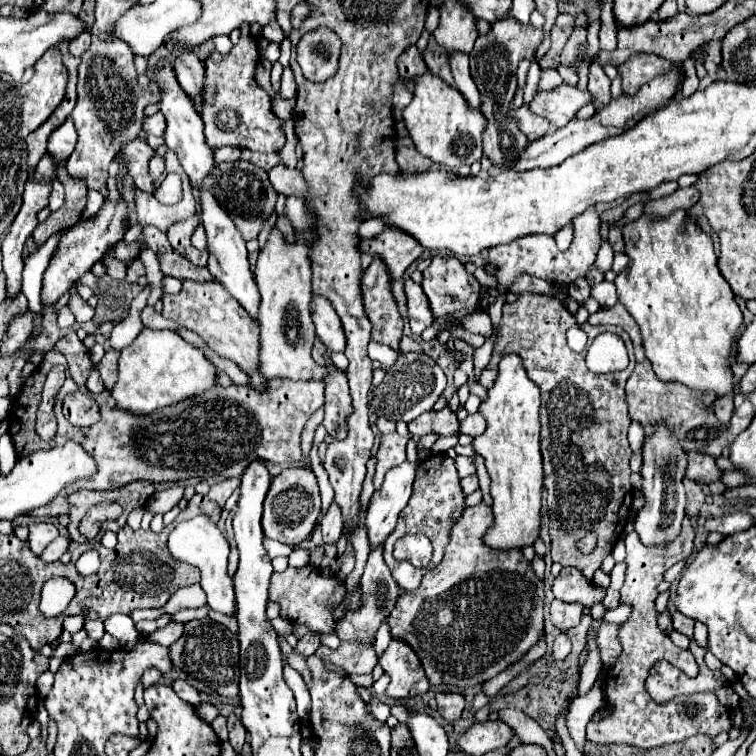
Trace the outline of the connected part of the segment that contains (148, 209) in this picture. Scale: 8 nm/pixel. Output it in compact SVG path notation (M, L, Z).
M167 150L165 154L166 165L163 175L166 176L170 172L179 174L182 181L182 199L177 205L161 205L151 193L143 193L137 191L135 193L135 205L137 205L137 219L141 225L155 225L161 231L167 231L173 223L183 221L187 217L191 217L197 209L197 201L193 195L193 187L189 177L179 165L177 155L171 150Z

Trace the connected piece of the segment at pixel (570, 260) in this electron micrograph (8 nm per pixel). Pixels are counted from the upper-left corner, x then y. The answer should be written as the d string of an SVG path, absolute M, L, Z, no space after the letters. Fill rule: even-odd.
M595 207L577 215L577 219L573 219L573 229L575 229L575 237L573 237L571 247L565 253L557 249L555 239L551 235L523 237L521 241L513 241L509 245L497 245L497 249L489 249L489 263L497 267L497 277L499 277L501 285L503 287L511 285L511 281L521 273L529 273L531 277L547 279L553 285L571 285L577 277L585 277L585 271L595 263L597 251L601 247L599 215L597 215Z

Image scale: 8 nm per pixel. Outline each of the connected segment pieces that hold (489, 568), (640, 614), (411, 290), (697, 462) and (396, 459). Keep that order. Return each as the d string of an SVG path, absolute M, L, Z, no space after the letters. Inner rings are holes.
M481 501L481 503L475 505L475 507L465 509L465 513L461 513L461 517L457 519L457 525L453 525L453 533L451 533L449 543L447 543L447 547L445 547L445 557L443 557L443 561L441 561L435 569L429 569L429 571L427 571L427 575L423 577L423 581L421 581L421 585L419 585L417 591L413 591L413 593L403 593L403 595L399 597L395 609L393 609L391 615L389 615L389 621L387 621L387 623L389 623L391 637L393 637L393 639L401 639L401 641L405 641L409 647L413 647L413 651L417 653L417 657L419 657L419 661L421 661L421 665L423 665L423 669L425 669L425 675L427 675L427 679L431 681L433 687L439 685L439 683L453 685L453 687L461 687L461 689L483 685L485 681L493 679L497 673L505 671L505 669L507 669L513 661L517 661L523 653L527 653L527 651L537 643L539 635L543 633L543 627L545 627L545 623L543 623L543 603L545 603L543 583L535 577L535 573L533 573L533 569L531 569L531 563L523 557L523 553L521 553L519 549L495 551L495 549L491 549L491 547L487 547L487 545L483 543L481 537L483 537L483 533L491 527L491 523L493 523L491 507L487 507L485 501Z
M685 515L681 533L665 545L665 549L649 549L641 545L635 531L631 531L625 537L627 547L627 569L625 569L625 581L621 587L621 603L629 603L633 607L631 617L619 625L619 639L623 645L623 653L617 659L617 663L607 673L607 705L611 707L611 715L603 721L591 721L587 725L587 739L599 745L607 743L625 743L639 749L651 749L659 745L669 745L683 741L693 735L707 735L717 737L721 731L731 729L731 717L729 709L721 705L715 693L693 693L693 695L681 695L673 697L673 701L657 703L649 697L645 689L645 679L649 677L649 669L657 661L669 661L673 667L681 669L689 677L697 677L697 663L693 655L687 649L679 649L671 643L671 639L657 627L657 611L655 611L655 599L657 599L657 585L663 581L663 573L687 559L693 551L693 523L691 517Z
M405 279L405 297L407 297L407 315L409 315L411 331L415 335L421 335L433 321L431 309L427 305L427 297L421 285L413 283L411 279Z
M691 451L689 453L689 465L687 465L687 473L685 475L689 479L701 483L701 485L709 485L709 483L721 479L723 471L717 467L713 455Z
M399 433L381 435L381 443L377 451L377 473L375 473L375 487L381 487L385 473L405 461L405 447L411 435L401 437Z

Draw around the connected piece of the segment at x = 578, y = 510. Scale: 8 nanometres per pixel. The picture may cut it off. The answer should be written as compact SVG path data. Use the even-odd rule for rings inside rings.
M523 291L517 295L513 303L503 305L503 325L499 327L499 341L495 343L495 347L503 345L503 355L517 353L525 365L525 371L529 373L529 379L541 391L541 455L543 455L543 467L545 467L545 489L547 489L547 507L549 507L549 523L551 523L551 529L549 529L551 559L555 563L561 563L563 567L581 569L581 573L585 573L585 577L591 579L593 573L601 567L603 559L613 551L615 543L619 541L631 511L631 501L633 501L633 487L629 483L631 447L627 441L627 427L631 419L627 415L627 405L625 405L625 381L635 367L635 359L633 359L631 339L621 327L615 327L615 325L593 327L589 323L583 323L583 331L589 333L589 341L593 341L599 333L611 331L625 341L625 347L631 357L631 363L623 371L607 373L607 375L589 371L585 365L587 351L575 353L567 347L565 333L571 325L575 325L575 317L565 309L565 305L557 297ZM589 531L595 531L599 541L597 541L597 549L591 555L583 555L575 547L575 541L585 537Z

